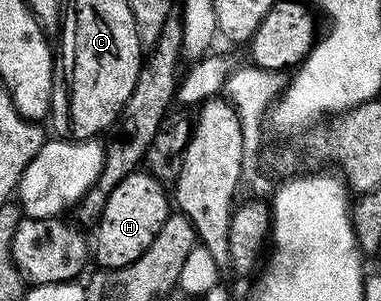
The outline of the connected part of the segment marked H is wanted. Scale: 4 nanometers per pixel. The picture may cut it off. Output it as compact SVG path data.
M130 172L115 189L105 195L105 207L99 211L95 222L97 242L95 238L91 246L91 254L98 267L107 270L123 268L139 260L139 256L151 248L151 240L159 236L159 228L163 228L170 216L171 198L165 195L166 187L161 179L154 178L148 172L137 173Z

